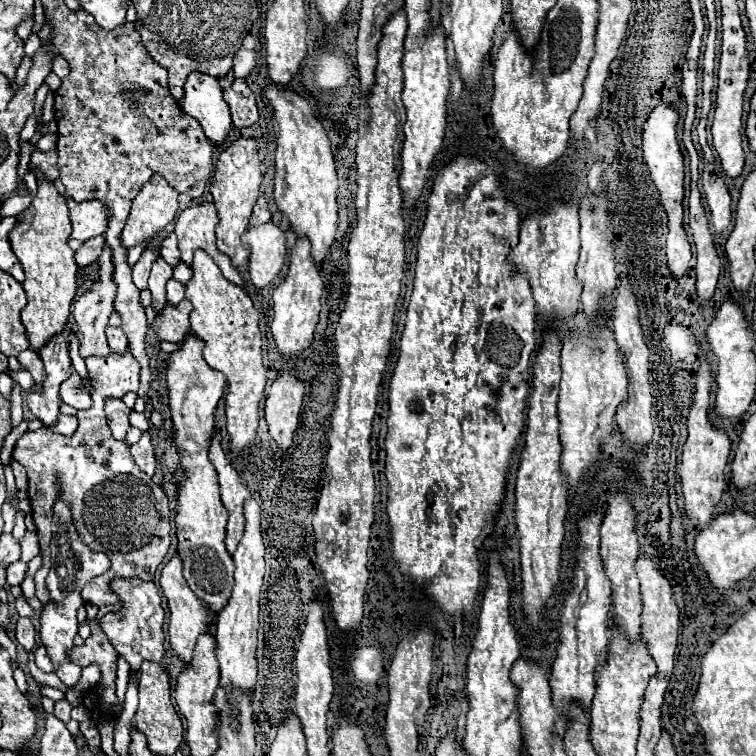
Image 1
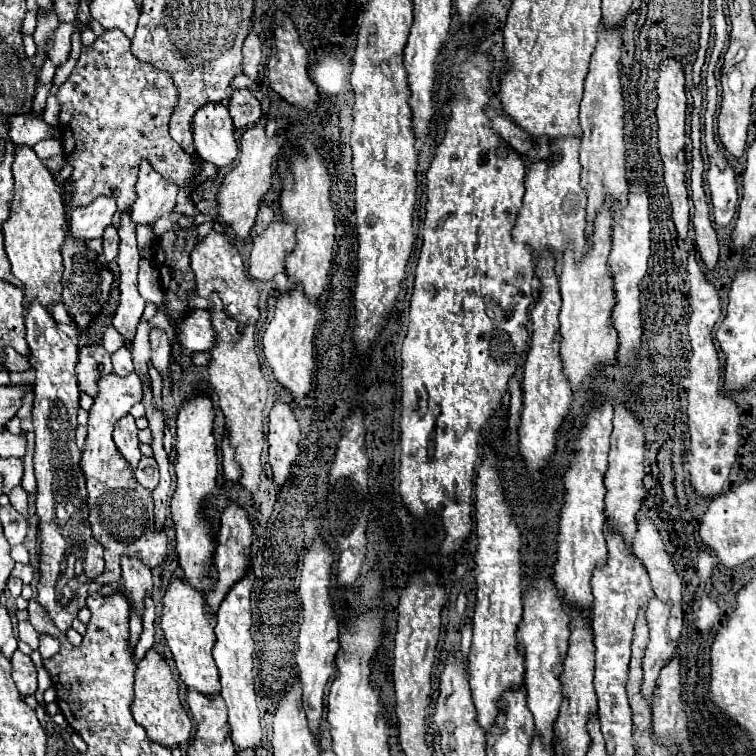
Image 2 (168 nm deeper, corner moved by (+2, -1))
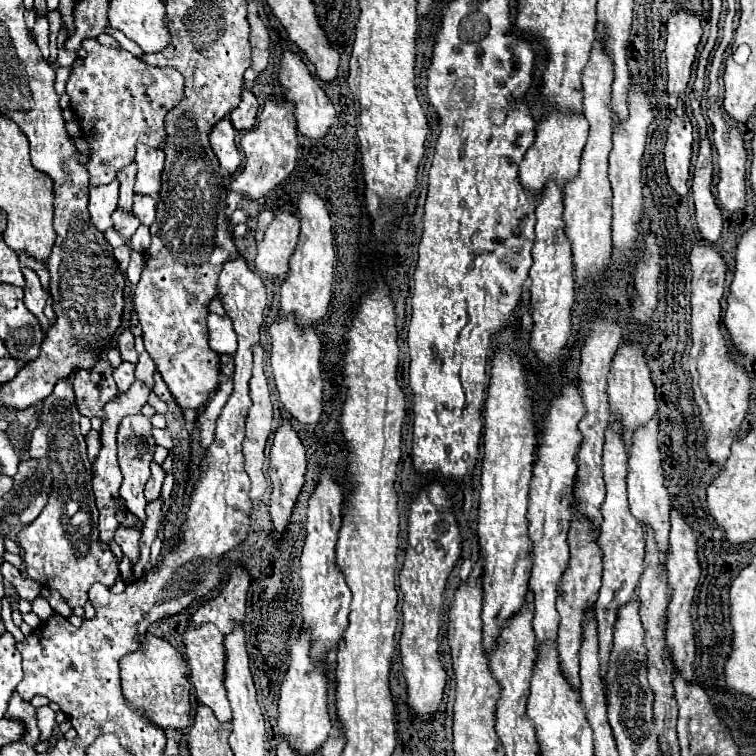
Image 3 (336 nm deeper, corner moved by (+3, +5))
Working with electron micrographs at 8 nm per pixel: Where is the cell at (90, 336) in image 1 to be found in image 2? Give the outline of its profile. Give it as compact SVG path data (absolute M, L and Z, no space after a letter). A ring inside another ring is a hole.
M80 348L76 362L76 378L80 390L94 396L98 392L96 380L108 372L112 372L112 364L110 354L104 348Z

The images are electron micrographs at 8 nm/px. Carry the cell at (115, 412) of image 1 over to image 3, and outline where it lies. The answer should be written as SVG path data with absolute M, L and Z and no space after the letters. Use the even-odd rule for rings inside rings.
M135 414L135 416L125 416L119 424L119 432L117 432L117 446L119 446L119 466L121 466L121 474L123 474L123 484L119 488L119 496L125 502L127 510L131 514L135 514L139 518L139 522L145 522L145 506L147 500L143 496L143 488L149 480L149 464L153 460L153 452L155 452L155 438L151 436L151 420L145 418L143 414Z

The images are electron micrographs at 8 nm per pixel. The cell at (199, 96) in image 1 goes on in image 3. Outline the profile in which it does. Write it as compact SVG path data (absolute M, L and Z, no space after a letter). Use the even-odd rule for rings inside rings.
M225 116L213 130L211 130L211 146L213 146L213 152L217 154L219 158L219 164L221 168L227 172L227 174L233 174L239 164L241 164L241 156L239 156L239 150L235 146L235 132L233 132L233 124L231 120Z

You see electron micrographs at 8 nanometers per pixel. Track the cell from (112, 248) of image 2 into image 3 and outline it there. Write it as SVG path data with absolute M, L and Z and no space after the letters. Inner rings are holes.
M117 208L115 212L113 212L113 226L115 226L115 230L121 234L121 236L125 236L127 240L135 234L135 230L139 228L139 218L133 214L133 212L125 212L123 208Z

